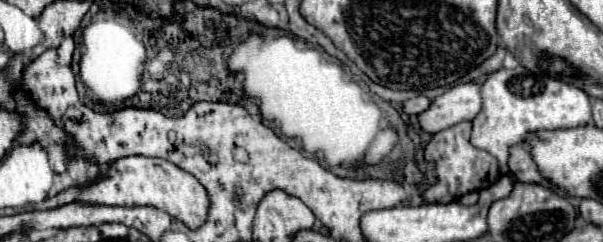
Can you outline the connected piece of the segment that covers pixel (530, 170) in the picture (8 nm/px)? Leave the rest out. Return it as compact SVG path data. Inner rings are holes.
M516 144L508 150L508 170L510 174L518 180L518 182L526 182L526 184L538 184L544 178L540 176L534 160L530 158L526 146Z

